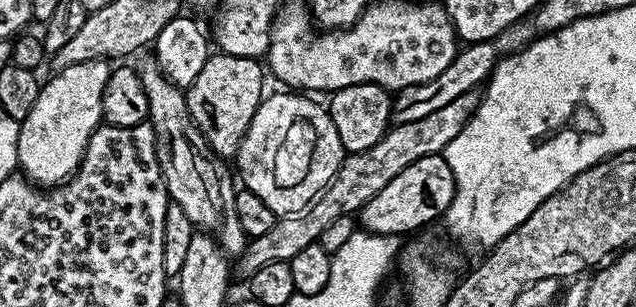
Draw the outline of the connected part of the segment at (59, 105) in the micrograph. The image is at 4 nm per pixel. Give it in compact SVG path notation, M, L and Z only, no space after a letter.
M104 58L86 60L82 64L70 65L63 71L51 74L51 79L42 83L40 97L36 105L32 105L32 113L20 120L18 129L18 167L31 183L43 189L53 189L77 172L92 133L103 122L104 85L111 70L111 64Z

